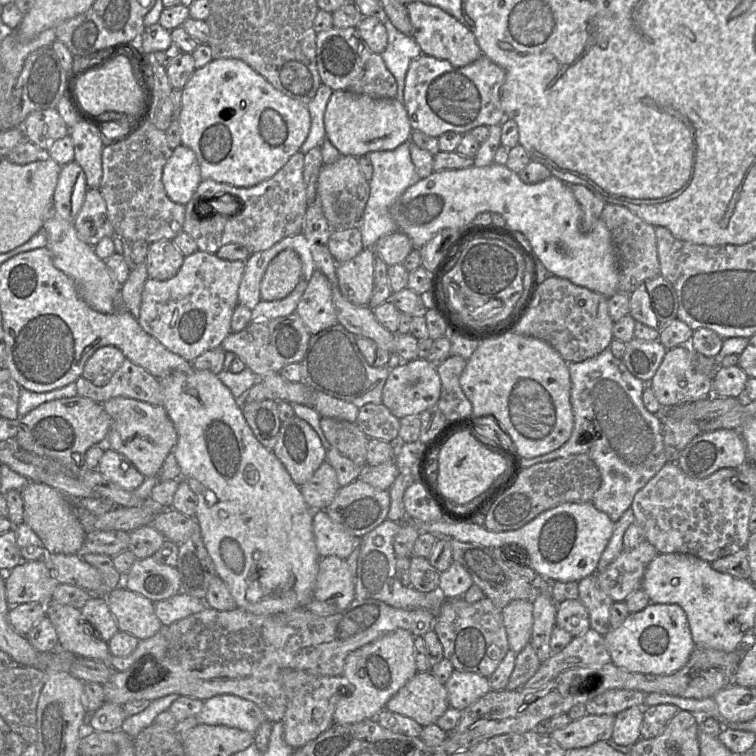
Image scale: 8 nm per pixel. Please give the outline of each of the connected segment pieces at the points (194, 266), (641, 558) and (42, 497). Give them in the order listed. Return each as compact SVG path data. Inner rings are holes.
M197 250L184 258L178 273L169 280L148 278L145 282L140 314L137 318L142 329L157 339L171 352L193 362L204 352L220 347L231 333L232 314L238 302L238 289L244 273L245 261L225 260L215 253Z
M646 539L631 550L623 550L605 570L597 572L600 588L614 601L625 601L636 590L641 589L645 570L649 563L658 555L656 548Z
M29 481L20 491L24 503L23 522L41 539L46 553L81 554L87 534L75 513L73 502L59 490Z

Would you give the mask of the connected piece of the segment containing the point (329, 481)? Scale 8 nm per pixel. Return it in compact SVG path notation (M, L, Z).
M326 461L305 484L300 486L306 503L313 510L325 509L333 501L339 489L336 472Z

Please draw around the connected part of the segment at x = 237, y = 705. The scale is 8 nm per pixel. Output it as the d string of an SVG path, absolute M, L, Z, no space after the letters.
M220 694L205 700L202 710L195 717L198 724L226 725L253 735L267 720L256 703L232 694Z

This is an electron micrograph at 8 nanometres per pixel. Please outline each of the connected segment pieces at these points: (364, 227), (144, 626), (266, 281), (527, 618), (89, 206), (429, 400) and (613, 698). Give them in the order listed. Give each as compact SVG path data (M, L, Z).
M409 141L399 145L394 150L373 151L365 155L372 164L373 174L368 181L370 193L364 212L357 226L361 232L364 248L373 249L377 240L389 233L398 231L396 223L390 216L389 209L393 202L410 186L417 183L421 177L412 163Z
M124 585L108 593L106 601L119 630L139 640L154 636L163 627L155 613L155 603Z
M290 249L279 252L268 264L260 282L260 298L264 301L281 300L298 284L302 263L298 254Z
M513 600L502 609L509 648L519 653L531 640L533 625L532 600Z
M88 188L81 210L73 224L78 237L92 247L106 236L112 238L115 236L106 202L99 189Z
M416 358L400 363L390 369L382 390L381 403L398 419L410 415L420 415L435 407L440 397L441 381L434 367L427 359Z
M607 690L585 704L586 712L591 715L616 715L632 706L644 706L646 695L637 690Z

